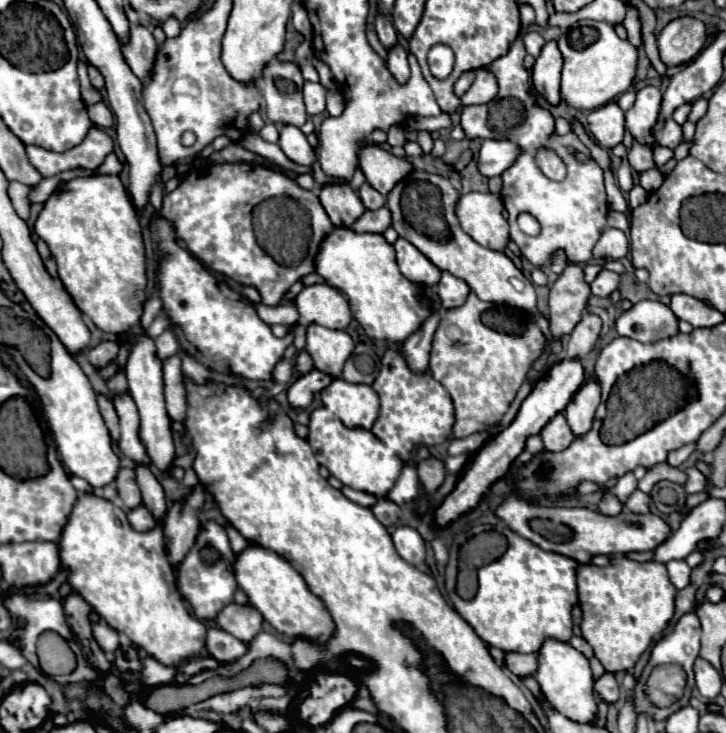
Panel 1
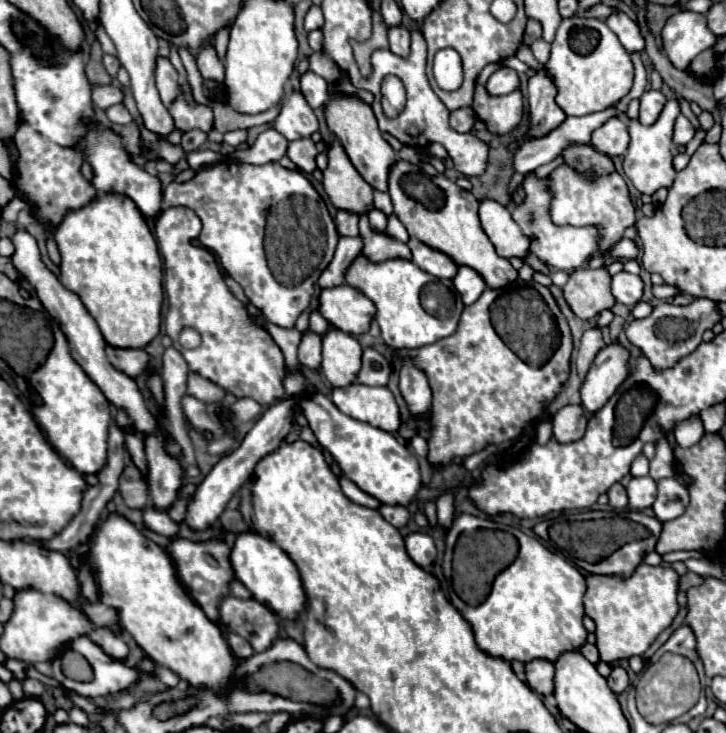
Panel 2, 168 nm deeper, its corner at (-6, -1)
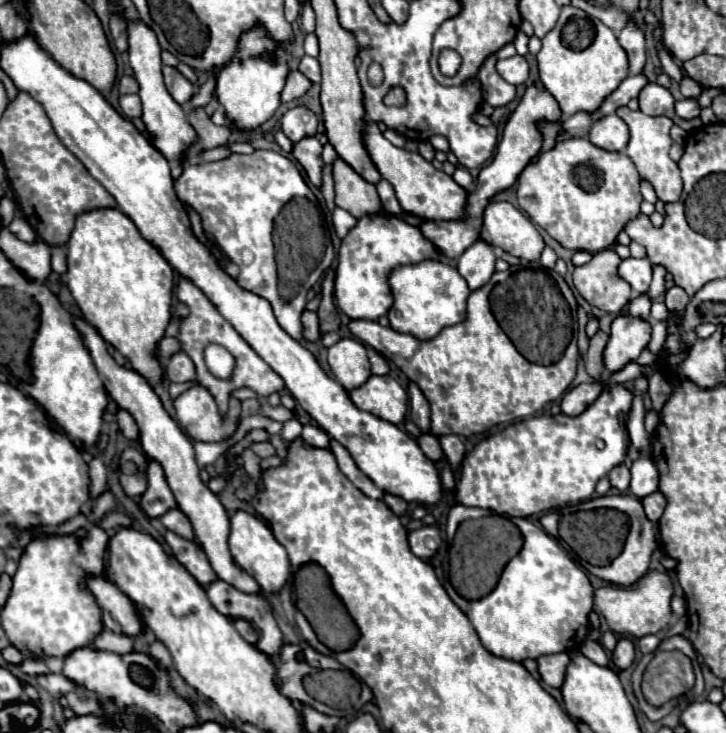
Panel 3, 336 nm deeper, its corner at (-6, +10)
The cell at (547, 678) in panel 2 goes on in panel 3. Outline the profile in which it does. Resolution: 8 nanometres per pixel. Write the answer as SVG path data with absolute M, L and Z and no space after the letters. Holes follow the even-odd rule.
M556 653L556 655L542 655L538 659L538 671L542 675L542 681L550 687L562 687L566 667L570 663L570 653Z

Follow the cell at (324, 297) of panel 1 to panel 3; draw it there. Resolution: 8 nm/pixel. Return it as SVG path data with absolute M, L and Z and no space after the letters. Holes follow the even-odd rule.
M388 213L368 215L358 219L356 227L344 237L338 251L338 267L334 293L338 307L350 319L370 319L378 321L394 303L388 277L394 267L400 265L416 265L426 259L440 261L442 255L420 232L419 227L406 223L404 219Z

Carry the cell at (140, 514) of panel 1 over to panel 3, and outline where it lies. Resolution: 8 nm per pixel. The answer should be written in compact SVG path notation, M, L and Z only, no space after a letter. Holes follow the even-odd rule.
M170 509L168 513L164 513L164 515L160 517L160 521L162 521L162 525L164 525L166 529L174 531L176 535L180 535L180 537L184 537L184 539L188 539L188 541L194 541L194 539L196 539L188 517L186 517L180 509Z

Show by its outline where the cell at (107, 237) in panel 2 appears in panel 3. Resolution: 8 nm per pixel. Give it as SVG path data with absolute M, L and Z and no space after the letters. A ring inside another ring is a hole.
M96 209L78 215L74 231L68 241L68 289L82 309L84 319L100 333L100 337L116 347L130 363L130 367L140 373L152 387L162 381L162 365L156 357L156 345L164 337L170 323L172 309L172 289L174 289L174 269L152 247L136 225L120 209Z

